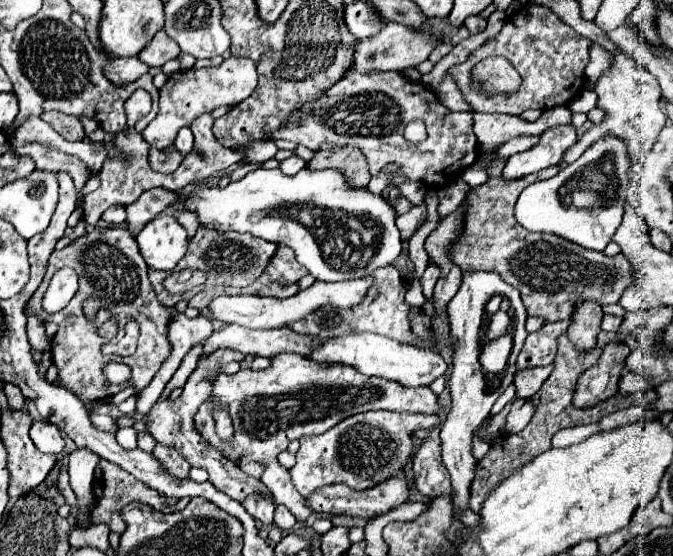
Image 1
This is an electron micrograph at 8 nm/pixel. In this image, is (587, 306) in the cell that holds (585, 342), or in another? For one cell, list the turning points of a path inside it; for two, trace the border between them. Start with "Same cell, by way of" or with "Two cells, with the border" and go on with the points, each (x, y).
Same cell, by way of (580, 324)

